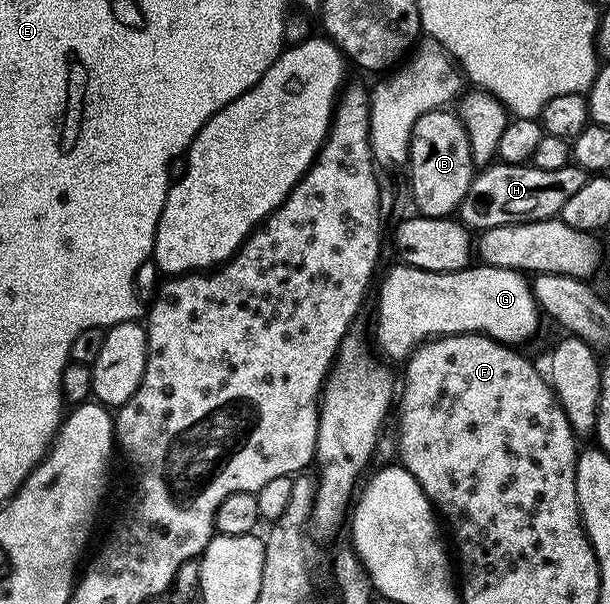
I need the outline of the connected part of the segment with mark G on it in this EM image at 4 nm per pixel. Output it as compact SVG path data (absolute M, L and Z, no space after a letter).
M396 263L381 279L380 294L376 297L376 345L386 356L403 362L425 341L433 337L452 337L456 333L479 333L496 341L517 343L539 327L540 317L542 310L532 294L532 282L517 269L472 263L466 269L435 273Z

